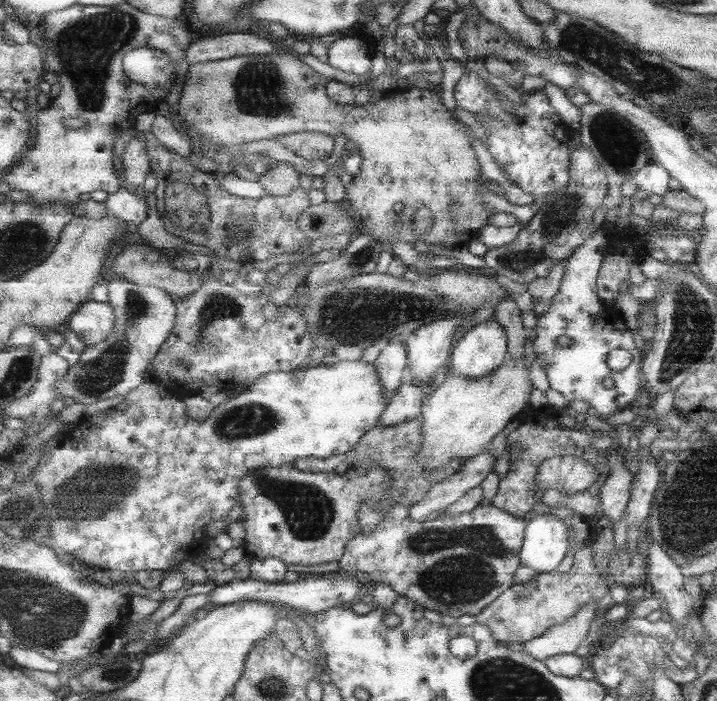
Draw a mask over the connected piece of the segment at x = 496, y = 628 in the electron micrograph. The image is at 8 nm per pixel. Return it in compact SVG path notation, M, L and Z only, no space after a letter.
M583 548L574 555L572 567L567 572L553 571L537 573L530 581L514 584L490 607L486 607L476 622L488 626L493 636L502 643L529 642L543 636L556 624L565 623L579 614L579 610L593 600L599 600L609 593L609 582L595 567L593 549Z

